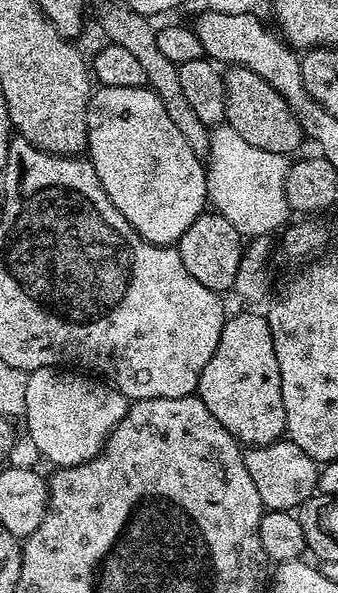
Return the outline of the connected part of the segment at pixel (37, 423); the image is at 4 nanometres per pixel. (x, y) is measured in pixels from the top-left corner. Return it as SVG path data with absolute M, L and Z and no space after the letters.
M48 366L28 371L23 421L27 436L35 440L42 459L54 467L78 466L100 454L110 432L129 410L126 398L108 382L73 368Z

